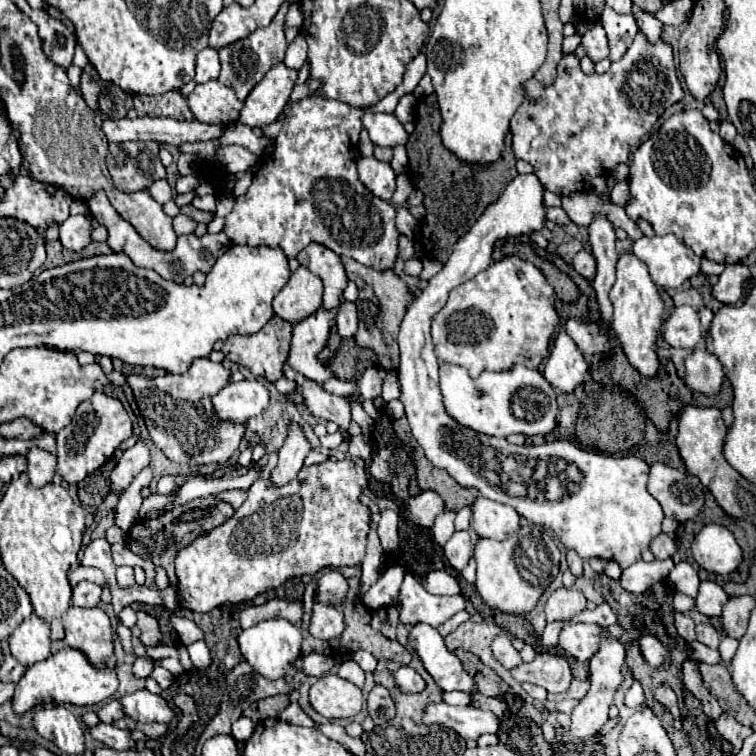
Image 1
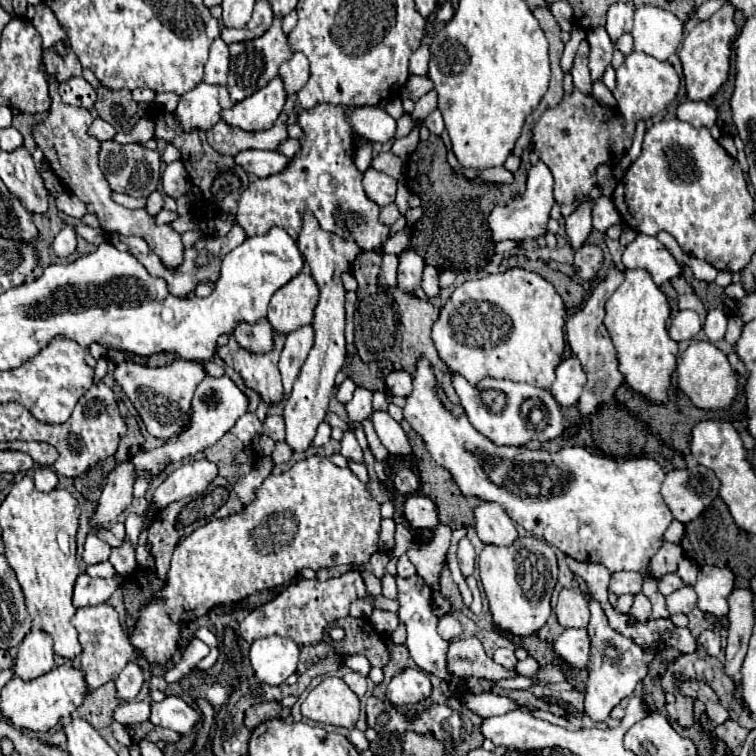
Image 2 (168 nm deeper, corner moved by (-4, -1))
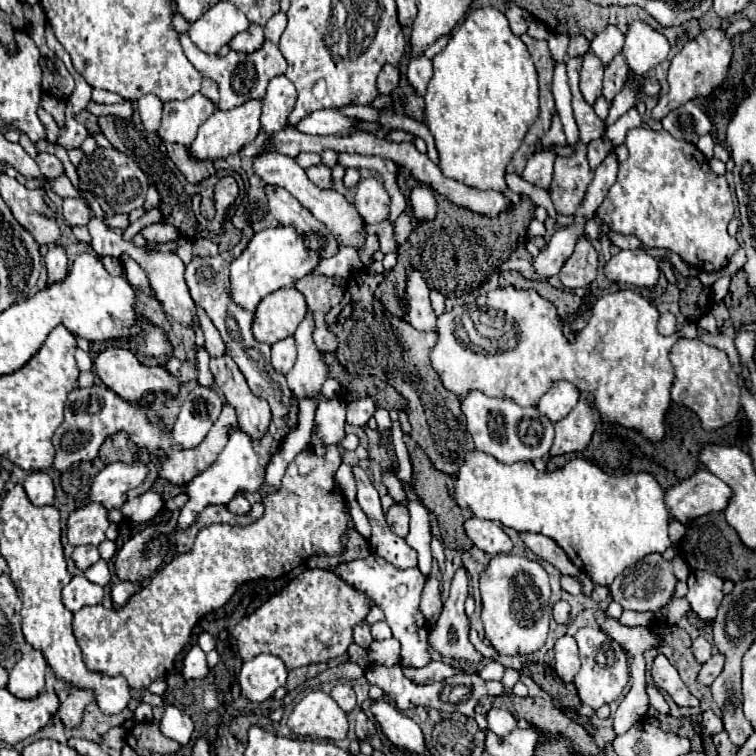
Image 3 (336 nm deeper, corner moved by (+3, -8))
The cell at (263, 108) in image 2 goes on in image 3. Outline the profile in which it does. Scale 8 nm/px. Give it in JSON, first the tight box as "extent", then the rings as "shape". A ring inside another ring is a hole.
{"extent":[188,99,262,161],"shape":[[[258,99],[246,101],[244,105],[228,111],[216,109],[216,113],[212,113],[212,117],[208,117],[208,121],[200,125],[196,141],[192,141],[192,145],[188,147],[190,157],[198,161],[216,161],[216,159],[226,159],[232,153],[238,153],[244,145],[252,143],[260,133],[260,111],[262,111],[262,101]]]}

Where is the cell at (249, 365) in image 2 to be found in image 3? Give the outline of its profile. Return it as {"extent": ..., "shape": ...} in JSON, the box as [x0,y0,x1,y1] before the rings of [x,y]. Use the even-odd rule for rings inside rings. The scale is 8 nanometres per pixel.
{"extent":[210,355,270,441],"shape":[[[224,355],[218,359],[210,359],[210,371],[214,375],[216,387],[224,393],[226,403],[230,403],[236,409],[240,431],[248,433],[252,441],[264,437],[270,425],[268,403],[252,395],[248,383],[244,381],[244,375],[240,373],[240,369],[236,369],[232,357]],[[222,363],[224,363],[224,371],[222,371]]]}

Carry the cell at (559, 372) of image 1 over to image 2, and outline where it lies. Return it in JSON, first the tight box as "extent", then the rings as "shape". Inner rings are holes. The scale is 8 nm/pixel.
{"extent":[551,356,585,406],"shape":[[[575,356],[565,358],[557,370],[557,378],[551,386],[551,394],[561,406],[573,406],[579,400],[579,394],[585,386],[585,372]]]}

